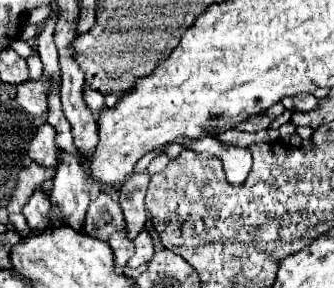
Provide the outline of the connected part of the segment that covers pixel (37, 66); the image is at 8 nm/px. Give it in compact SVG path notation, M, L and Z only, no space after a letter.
M34 53L30 57L26 59L28 69L29 69L29 77L31 80L38 80L43 72L43 64L40 60L38 53Z

